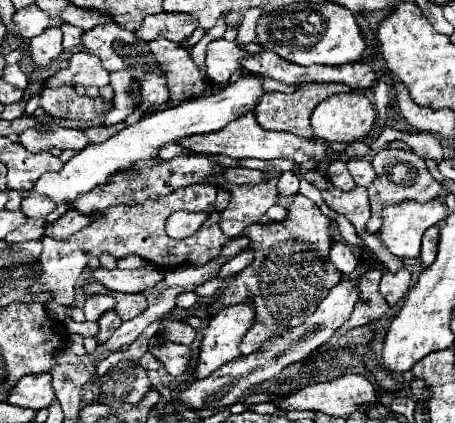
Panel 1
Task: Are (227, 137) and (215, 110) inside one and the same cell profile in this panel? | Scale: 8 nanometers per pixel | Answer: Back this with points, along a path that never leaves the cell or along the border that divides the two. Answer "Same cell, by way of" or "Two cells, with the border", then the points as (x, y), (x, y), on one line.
Two cells, with the border (180, 143), (187, 137), (217, 132), (242, 114), (253, 111)

